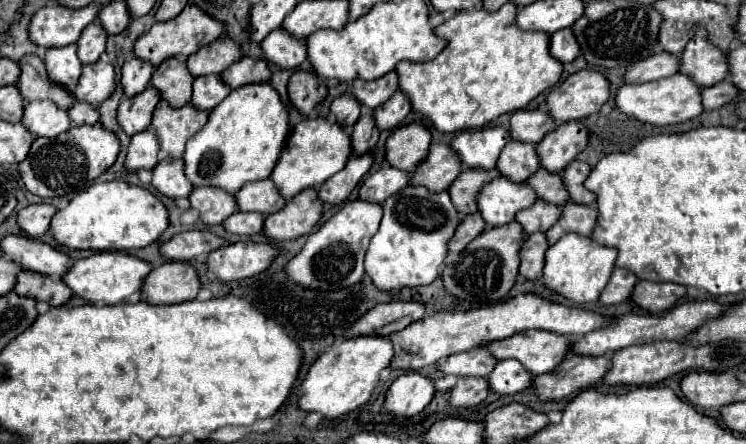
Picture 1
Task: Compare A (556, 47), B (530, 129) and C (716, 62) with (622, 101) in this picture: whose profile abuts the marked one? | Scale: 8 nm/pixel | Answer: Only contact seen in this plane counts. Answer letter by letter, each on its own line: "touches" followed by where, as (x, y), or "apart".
A: apart
B: apart
C: touches (691, 79)

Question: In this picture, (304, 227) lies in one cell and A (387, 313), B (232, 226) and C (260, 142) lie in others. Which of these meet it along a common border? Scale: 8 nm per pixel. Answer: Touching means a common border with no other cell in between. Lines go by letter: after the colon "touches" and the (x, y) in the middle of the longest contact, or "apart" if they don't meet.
A: apart
B: touches (263, 224)
C: apart

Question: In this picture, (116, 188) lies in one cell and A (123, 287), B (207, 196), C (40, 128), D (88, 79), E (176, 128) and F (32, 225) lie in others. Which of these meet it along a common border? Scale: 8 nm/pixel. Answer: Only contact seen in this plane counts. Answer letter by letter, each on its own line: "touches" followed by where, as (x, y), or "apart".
A: touches (114, 250)
B: apart
C: apart
D: apart
E: apart
F: touches (51, 220)

